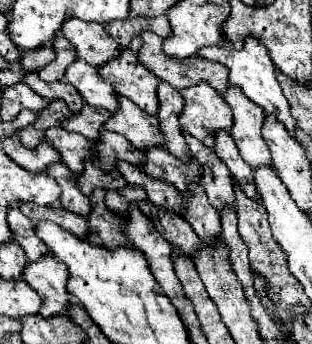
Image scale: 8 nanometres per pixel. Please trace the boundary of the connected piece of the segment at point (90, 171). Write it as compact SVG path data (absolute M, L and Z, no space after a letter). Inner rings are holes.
M87 162L83 164L83 172L77 176L75 180L79 184L79 190L83 194L91 194L93 188L121 188L125 182L123 182L123 176L115 170L115 172L103 172L101 168L97 168L95 164Z

